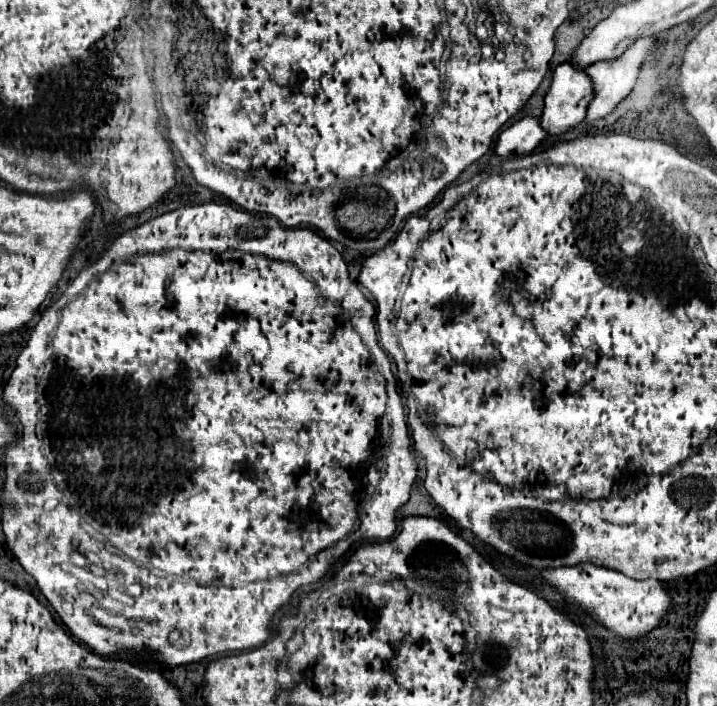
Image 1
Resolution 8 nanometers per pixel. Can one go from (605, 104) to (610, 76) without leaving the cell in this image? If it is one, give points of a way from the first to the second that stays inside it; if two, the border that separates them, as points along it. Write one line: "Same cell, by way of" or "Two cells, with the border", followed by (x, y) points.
Same cell, by way of (614, 90)

